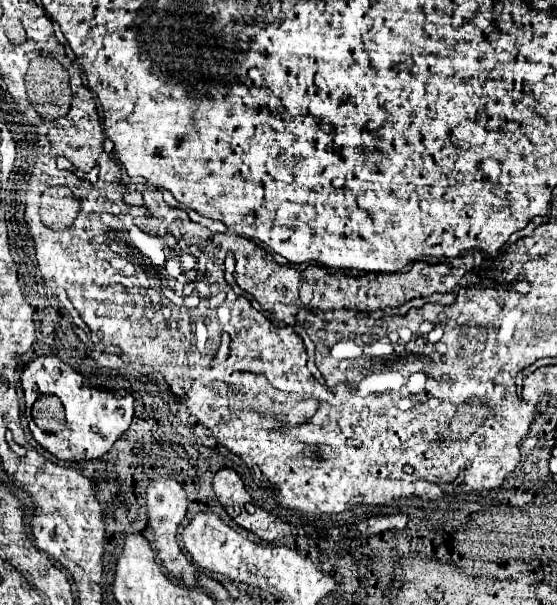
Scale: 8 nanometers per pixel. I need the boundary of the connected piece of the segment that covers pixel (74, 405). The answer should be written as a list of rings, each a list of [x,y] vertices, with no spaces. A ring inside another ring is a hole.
[[[40,356],[26,364],[22,372],[22,388],[26,403],[25,414],[30,417],[32,406],[39,396],[52,394],[58,396],[66,408],[66,420],[68,428],[62,432],[64,440],[60,446],[44,446],[50,454],[54,454],[60,460],[98,460],[104,454],[110,452],[114,442],[130,428],[132,416],[134,416],[134,398],[130,392],[122,390],[122,398],[114,392],[98,390],[84,384],[84,378],[80,372],[76,372],[72,366],[62,362],[56,356]]]

